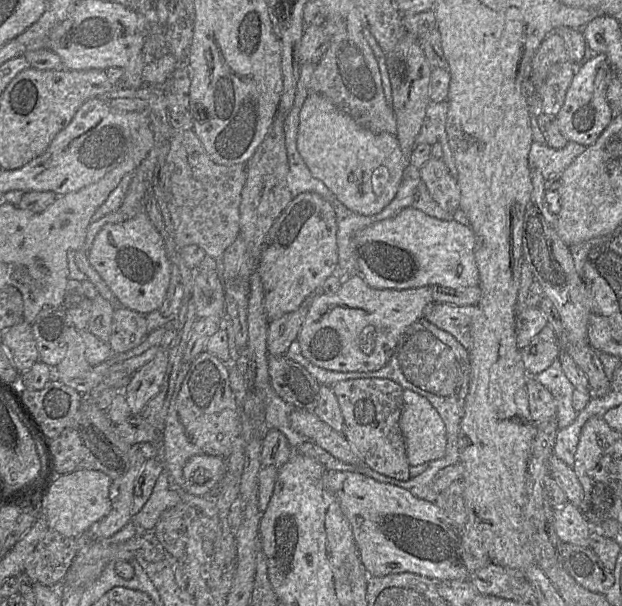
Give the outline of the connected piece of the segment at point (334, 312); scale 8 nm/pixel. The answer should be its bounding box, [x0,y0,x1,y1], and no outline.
[296,274,434,372]

